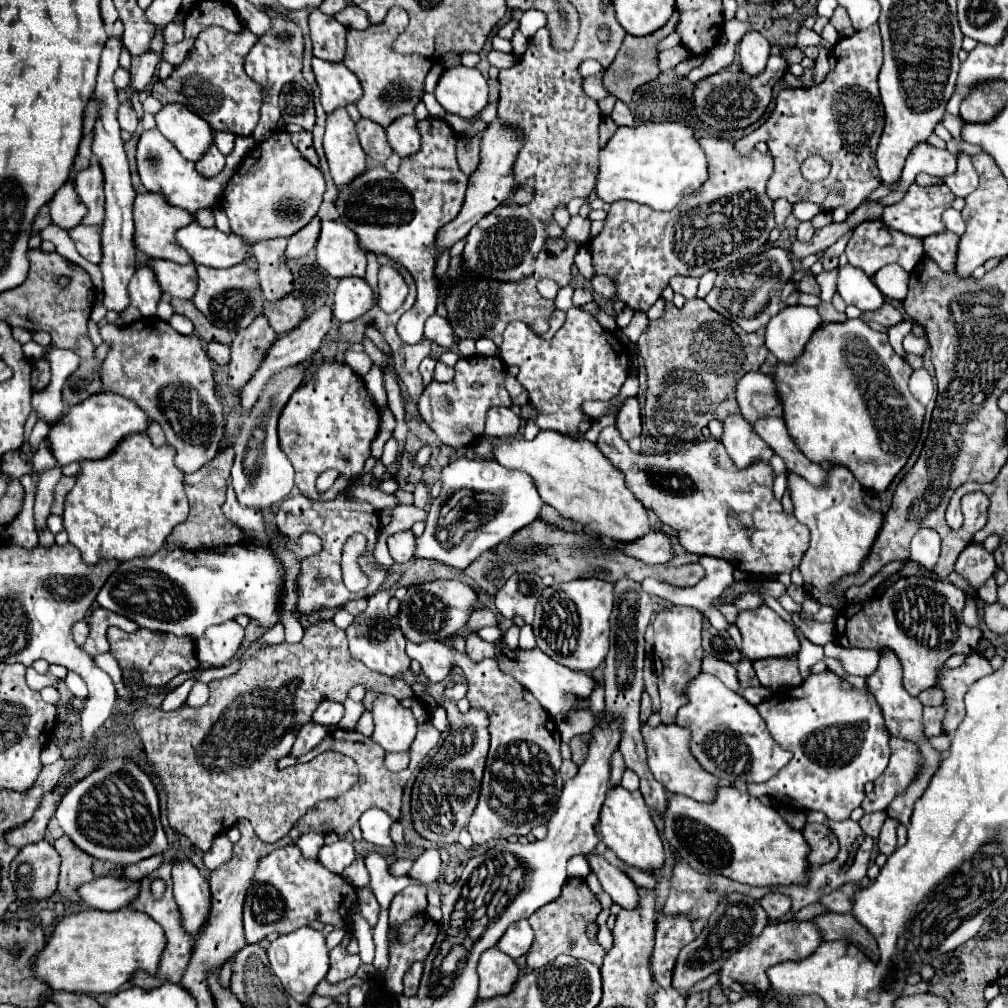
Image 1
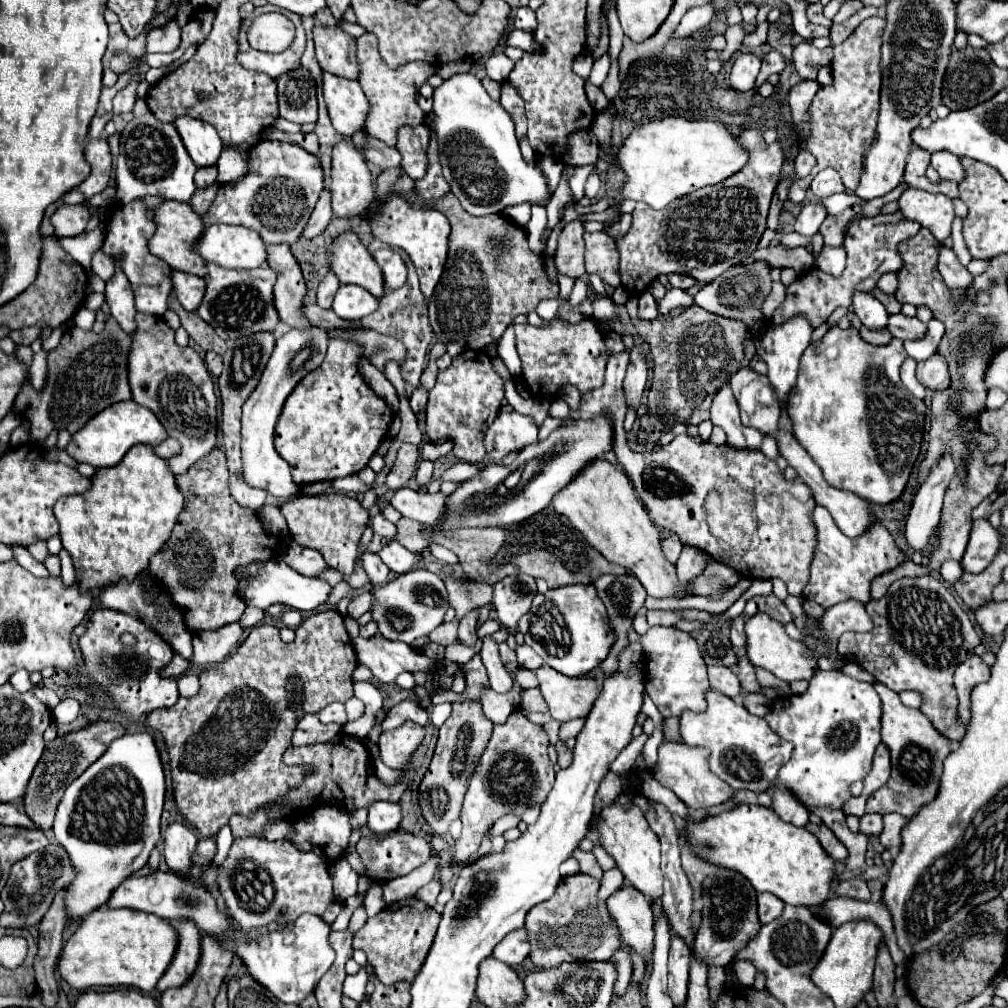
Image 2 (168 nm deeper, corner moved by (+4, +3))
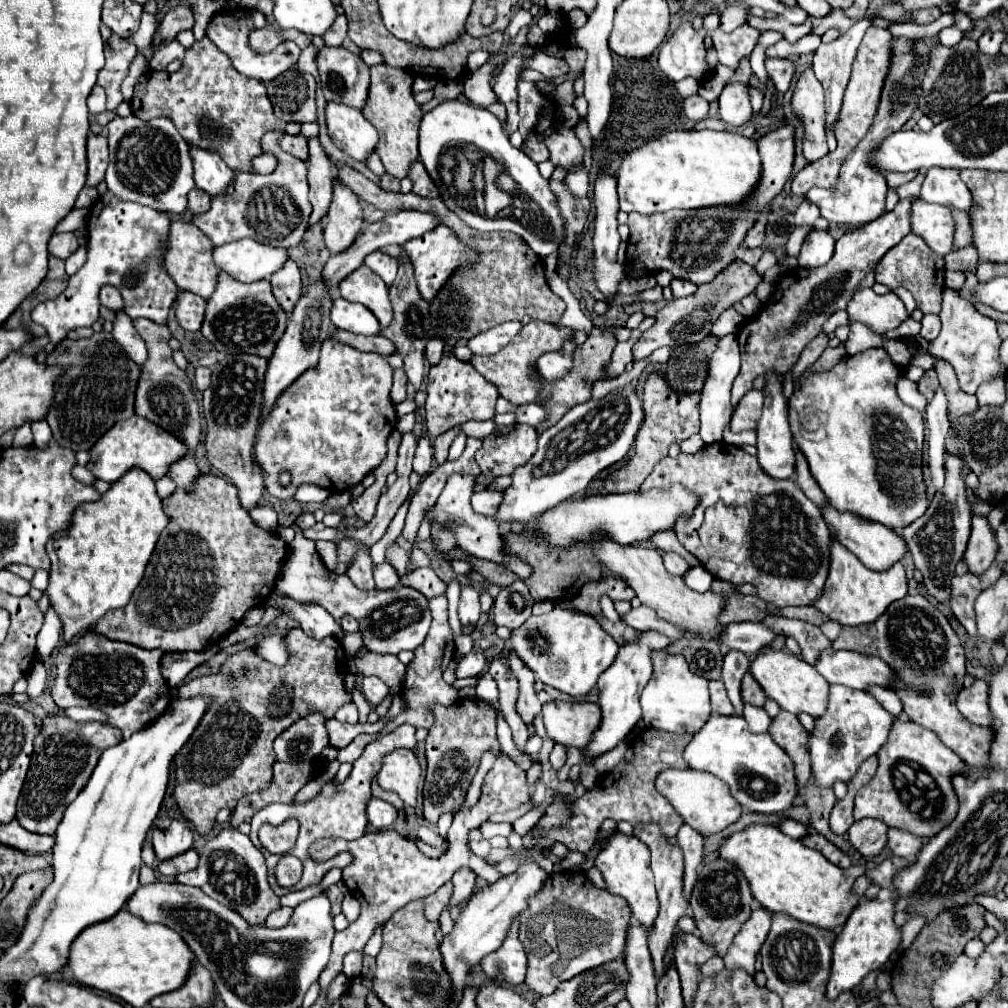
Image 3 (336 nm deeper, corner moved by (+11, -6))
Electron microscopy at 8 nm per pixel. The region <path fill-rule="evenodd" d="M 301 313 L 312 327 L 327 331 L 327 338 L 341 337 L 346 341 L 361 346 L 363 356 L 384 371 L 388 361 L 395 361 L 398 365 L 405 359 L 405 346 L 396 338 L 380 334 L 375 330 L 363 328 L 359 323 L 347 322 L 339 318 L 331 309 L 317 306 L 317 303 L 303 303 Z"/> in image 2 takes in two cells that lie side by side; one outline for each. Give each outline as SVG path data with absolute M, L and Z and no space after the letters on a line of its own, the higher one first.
M303 303L301 313L305 316L312 327L321 328L324 331L333 331L336 329L354 329L359 327L359 323L347 322L339 318L331 309L325 309L317 306L317 303Z
M359 326L354 329L327 331L327 338L337 337L361 346L363 356L367 357L367 360L381 371L385 370L384 367L388 361L394 360L398 365L401 365L405 359L405 346L399 340L369 328Z

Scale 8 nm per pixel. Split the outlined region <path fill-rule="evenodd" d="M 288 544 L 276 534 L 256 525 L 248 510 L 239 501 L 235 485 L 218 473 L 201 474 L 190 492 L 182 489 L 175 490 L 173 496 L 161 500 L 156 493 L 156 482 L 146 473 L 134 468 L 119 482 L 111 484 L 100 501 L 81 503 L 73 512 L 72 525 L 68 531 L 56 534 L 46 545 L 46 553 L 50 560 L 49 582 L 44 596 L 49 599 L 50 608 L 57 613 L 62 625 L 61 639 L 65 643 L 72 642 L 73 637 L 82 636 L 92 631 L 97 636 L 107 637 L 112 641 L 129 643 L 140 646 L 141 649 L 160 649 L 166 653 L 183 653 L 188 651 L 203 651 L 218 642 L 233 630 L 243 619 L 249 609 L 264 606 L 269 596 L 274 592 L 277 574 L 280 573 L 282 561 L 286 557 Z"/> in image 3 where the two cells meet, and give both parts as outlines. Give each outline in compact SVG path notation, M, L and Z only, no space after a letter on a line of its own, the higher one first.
M134 468L132 472L128 472L128 474L119 480L119 482L116 482L116 484L111 484L109 490L106 491L105 494L102 494L100 501L81 503L81 505L77 506L77 509L73 512L71 528L69 528L68 531L64 531L62 534L56 534L46 545L46 553L50 560L50 571L48 572L49 582L46 586L44 596L49 599L50 608L57 613L60 619L62 625L61 639L63 639L65 643L72 642L73 637L82 636L82 634L87 632L90 626L93 626L95 621L101 619L106 613L127 606L133 591L135 591L139 582L141 582L147 562L149 562L149 558L151 558L151 554L153 554L153 550L155 550L155 545L168 523L169 517L164 513L162 500L156 493L155 480L152 480L146 473L139 471L138 468Z
M218 473L201 474L194 485L194 490L190 492L184 491L182 489L175 490L173 496L167 497L167 499L162 500L162 509L164 513L169 517L169 523L165 530L162 531L151 558L147 562L145 573L139 582L138 587L133 591L130 597L129 603L124 608L110 611L106 613L101 619L95 621L93 626L90 626L88 631L96 633L97 636L107 637L112 641L120 641L129 643L130 645L140 646L141 649L160 649L166 653L183 653L188 651L203 651L207 649L210 645L218 644L218 642L227 634L233 630L233 628L243 619L243 615L249 609L257 606L264 606L264 602L269 601L269 596L274 592L277 574L280 573L280 567L282 567L282 561L286 557L288 544L276 534L276 532L267 531L259 525L256 525L251 519L248 510L243 508L239 501L238 491L235 485L228 482L226 478L218 475Z

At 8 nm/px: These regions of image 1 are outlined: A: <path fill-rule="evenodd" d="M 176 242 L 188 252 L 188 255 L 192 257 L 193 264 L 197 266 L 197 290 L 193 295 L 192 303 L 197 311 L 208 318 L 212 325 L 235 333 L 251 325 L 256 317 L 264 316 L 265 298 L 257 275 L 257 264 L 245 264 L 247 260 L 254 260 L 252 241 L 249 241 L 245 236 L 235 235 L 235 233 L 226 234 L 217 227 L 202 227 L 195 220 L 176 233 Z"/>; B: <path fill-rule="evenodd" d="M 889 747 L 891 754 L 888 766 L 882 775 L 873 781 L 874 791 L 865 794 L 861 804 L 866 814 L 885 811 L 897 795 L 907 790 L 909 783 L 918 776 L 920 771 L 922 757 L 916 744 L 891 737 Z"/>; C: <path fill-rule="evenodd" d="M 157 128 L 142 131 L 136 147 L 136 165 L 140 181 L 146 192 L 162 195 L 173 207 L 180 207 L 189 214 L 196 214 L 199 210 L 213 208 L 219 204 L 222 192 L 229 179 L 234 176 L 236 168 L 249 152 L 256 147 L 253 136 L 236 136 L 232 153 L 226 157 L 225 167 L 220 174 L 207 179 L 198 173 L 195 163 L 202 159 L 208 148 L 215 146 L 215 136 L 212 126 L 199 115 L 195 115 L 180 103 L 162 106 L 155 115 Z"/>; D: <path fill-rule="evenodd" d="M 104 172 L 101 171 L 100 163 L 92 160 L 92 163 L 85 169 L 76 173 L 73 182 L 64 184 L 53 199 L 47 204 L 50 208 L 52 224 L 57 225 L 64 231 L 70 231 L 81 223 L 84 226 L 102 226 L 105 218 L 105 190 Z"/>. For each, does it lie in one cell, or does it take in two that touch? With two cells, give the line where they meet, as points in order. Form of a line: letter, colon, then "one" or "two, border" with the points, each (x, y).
A: two, border (244, 264), (238, 263), (225, 268), (206, 266), (204, 264), (196, 265)
B: one
C: two, border (156, 128), (177, 150), (194, 163)
D: two, border (72, 182), (75, 193), (86, 208), (86, 213), (81, 220), (82, 222)

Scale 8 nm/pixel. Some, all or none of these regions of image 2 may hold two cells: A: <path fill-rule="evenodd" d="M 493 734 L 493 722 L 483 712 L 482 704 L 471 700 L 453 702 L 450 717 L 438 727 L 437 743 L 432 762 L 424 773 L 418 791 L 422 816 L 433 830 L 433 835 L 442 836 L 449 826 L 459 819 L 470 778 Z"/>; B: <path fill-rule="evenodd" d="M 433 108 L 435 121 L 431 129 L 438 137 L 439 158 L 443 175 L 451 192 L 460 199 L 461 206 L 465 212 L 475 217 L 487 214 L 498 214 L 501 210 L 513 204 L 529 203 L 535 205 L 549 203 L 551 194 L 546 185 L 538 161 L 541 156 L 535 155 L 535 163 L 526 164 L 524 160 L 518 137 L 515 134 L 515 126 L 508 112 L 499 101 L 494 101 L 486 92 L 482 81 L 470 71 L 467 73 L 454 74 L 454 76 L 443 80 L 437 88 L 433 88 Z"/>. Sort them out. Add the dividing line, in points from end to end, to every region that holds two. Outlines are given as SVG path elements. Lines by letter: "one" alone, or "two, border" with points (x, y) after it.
A: one
B: one

